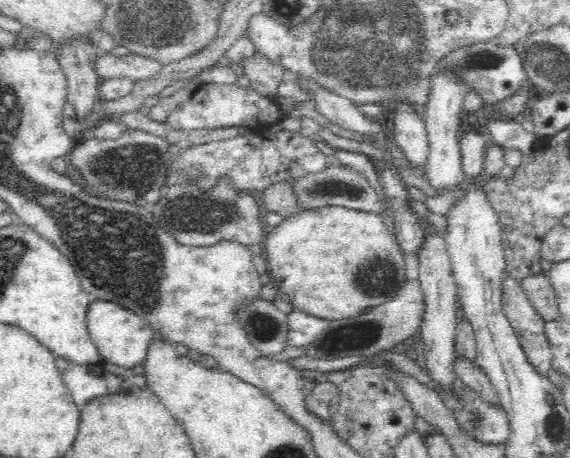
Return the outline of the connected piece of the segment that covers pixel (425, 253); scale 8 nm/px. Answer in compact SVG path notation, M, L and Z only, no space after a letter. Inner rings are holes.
M429 227L426 242L422 252L419 254L418 279L421 282L425 303L424 320L420 328L426 346L426 367L428 367L429 376L433 380L448 387L452 382L457 381L452 364L455 356L454 339L459 303L456 283L451 273L451 262L447 253L446 239L444 237L436 237L429 230Z

